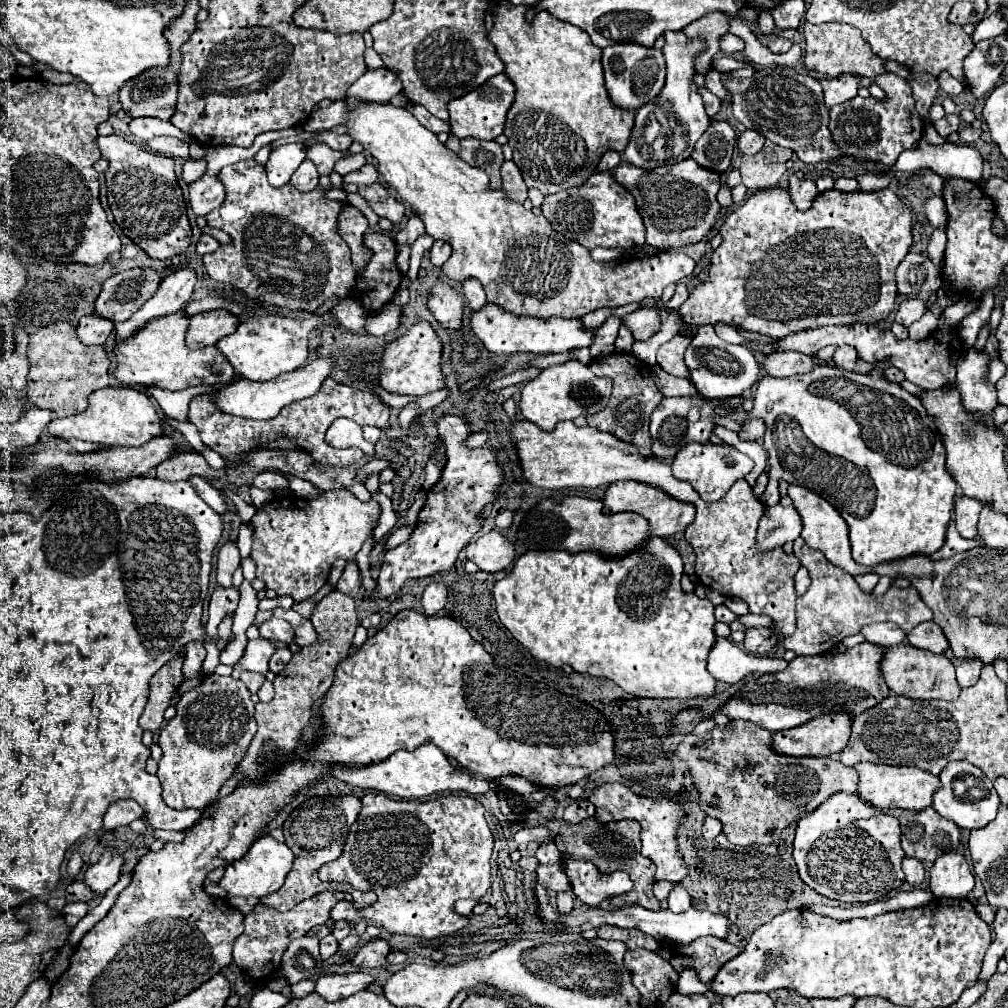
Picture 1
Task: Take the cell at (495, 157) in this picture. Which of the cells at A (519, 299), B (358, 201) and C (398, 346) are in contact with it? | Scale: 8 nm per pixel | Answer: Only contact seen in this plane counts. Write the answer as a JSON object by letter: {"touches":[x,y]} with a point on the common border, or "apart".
{"A":{"touches":[472,165]},"B":"apart","C":"apart"}

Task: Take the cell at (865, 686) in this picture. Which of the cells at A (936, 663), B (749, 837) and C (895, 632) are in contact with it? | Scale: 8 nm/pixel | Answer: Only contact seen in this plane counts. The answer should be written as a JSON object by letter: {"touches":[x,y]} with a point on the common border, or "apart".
{"A":{"touches":[881,673]},"B":{"touches":[753,722]},"C":{"touches":[873,643]}}

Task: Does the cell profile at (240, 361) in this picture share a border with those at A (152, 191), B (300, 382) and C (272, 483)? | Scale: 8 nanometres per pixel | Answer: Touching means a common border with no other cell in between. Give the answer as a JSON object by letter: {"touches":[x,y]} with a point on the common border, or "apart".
{"A":"apart","B":{"touches":[271,379]},"C":"apart"}

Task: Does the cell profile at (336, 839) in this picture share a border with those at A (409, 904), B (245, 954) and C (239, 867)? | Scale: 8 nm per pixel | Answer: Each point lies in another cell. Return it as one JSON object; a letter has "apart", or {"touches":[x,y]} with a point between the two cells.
{"A":{"touches":[342,848]},"B":{"touches":[308,897]},"C":{"touches":[288,872]}}

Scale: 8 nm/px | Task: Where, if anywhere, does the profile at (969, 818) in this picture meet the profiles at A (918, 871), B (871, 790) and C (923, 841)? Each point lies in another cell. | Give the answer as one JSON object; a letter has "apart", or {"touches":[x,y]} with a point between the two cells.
{"A":"apart","B":{"touches":[936,791]},"C":{"touches":[946,818]}}

